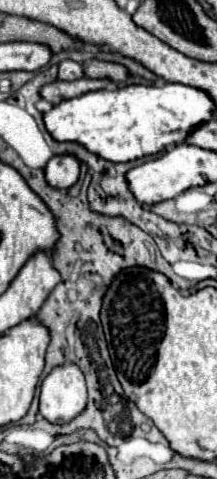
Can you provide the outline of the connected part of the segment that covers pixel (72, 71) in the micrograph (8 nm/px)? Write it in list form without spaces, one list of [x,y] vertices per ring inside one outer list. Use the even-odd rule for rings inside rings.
[[[63,60],[59,64],[59,80],[79,80],[83,76],[85,76],[85,72],[83,72],[83,66],[79,62]]]

